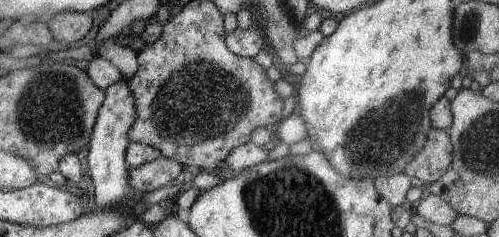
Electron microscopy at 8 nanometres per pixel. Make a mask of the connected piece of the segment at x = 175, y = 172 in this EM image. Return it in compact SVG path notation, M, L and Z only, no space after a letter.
M161 156L130 170L130 185L140 191L154 191L169 185L186 169L178 161Z

